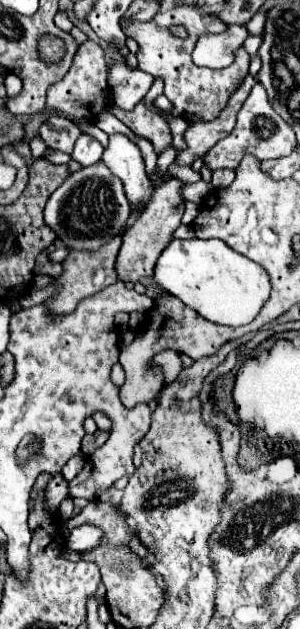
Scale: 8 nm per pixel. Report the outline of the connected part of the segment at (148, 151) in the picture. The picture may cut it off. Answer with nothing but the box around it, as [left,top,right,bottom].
[136,136,158,177]

